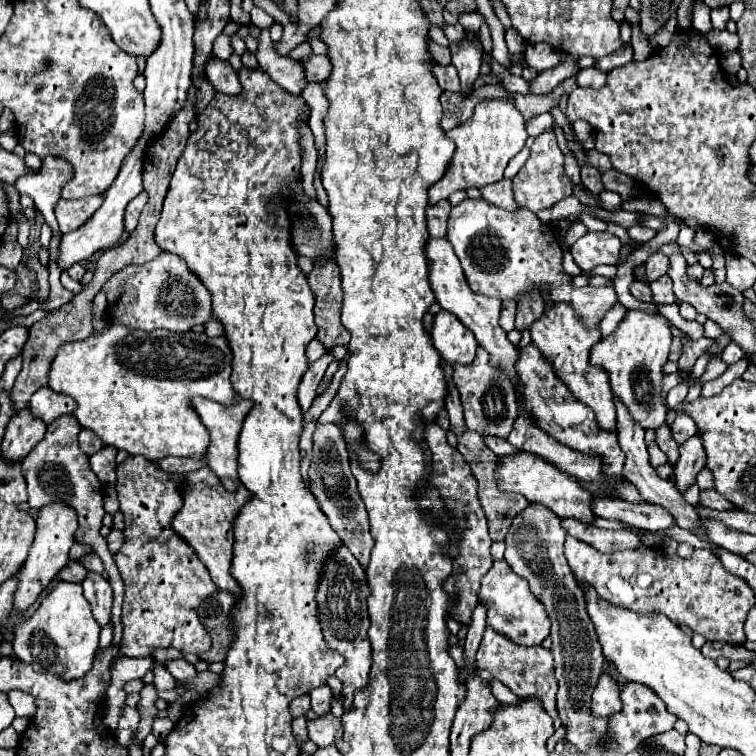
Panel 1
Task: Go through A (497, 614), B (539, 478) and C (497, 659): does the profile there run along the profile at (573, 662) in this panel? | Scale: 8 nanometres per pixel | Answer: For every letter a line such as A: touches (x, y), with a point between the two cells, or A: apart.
A: touches (531, 593)
B: touches (547, 507)
C: touches (557, 682)

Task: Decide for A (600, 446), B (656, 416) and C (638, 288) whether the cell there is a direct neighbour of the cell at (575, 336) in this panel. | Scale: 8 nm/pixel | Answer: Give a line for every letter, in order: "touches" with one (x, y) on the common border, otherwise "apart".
A: touches (571, 391)
B: touches (601, 369)
C: apart

